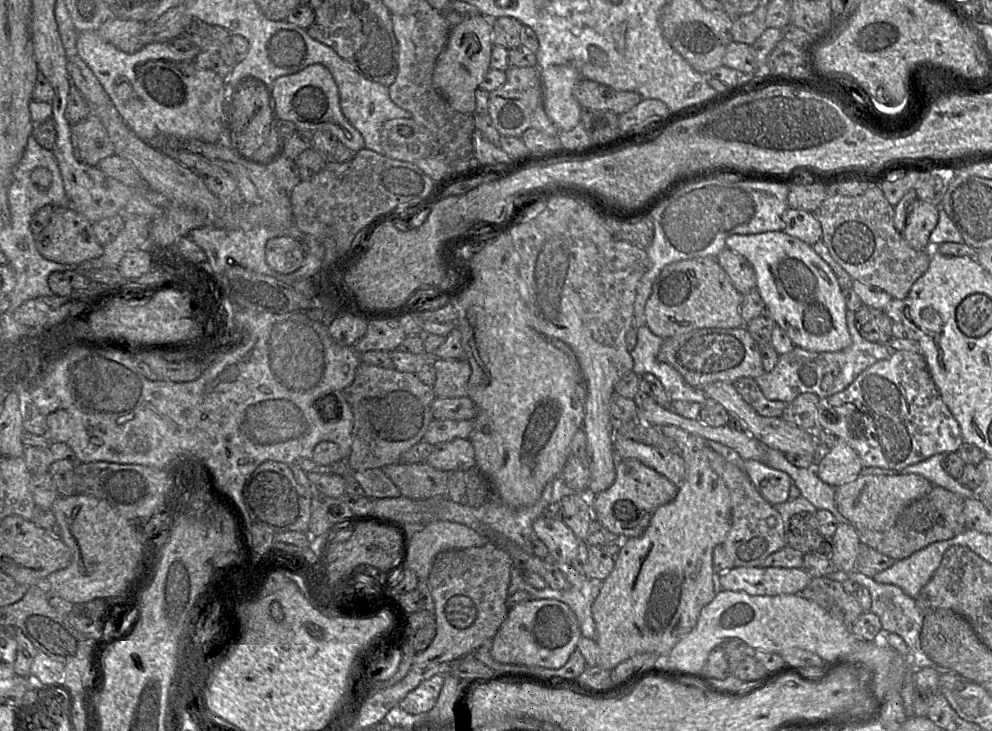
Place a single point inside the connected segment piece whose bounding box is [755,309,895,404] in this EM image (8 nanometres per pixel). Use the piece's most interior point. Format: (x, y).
(798, 371)

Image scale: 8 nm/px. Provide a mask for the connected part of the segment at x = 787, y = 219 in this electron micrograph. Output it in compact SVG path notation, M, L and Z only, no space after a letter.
M787 208L782 214L784 232L812 246L821 240L822 228L813 213Z

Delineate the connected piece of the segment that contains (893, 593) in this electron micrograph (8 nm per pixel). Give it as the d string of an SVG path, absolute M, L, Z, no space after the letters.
M857 570L847 575L851 580L868 589L871 595L871 612L880 619L882 629L888 633L899 635L906 642L910 651L910 665L912 669L930 667L937 670L939 674L953 674L955 671L942 667L930 660L921 647L920 634L923 624L924 613L917 607L915 599L907 595L901 588L892 584L876 582Z

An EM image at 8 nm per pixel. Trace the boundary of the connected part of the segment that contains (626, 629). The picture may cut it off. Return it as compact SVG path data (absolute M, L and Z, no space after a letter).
M664 425L659 429L678 445L685 462L685 479L678 487L677 496L656 509L641 536L622 539L614 568L600 583L599 594L592 604L592 616L596 625L598 665L607 670L638 653L667 656L676 643L695 627L703 607L722 590L718 574L713 570L713 550L723 544L731 528L729 490L709 464L705 455L706 440L674 425Z

